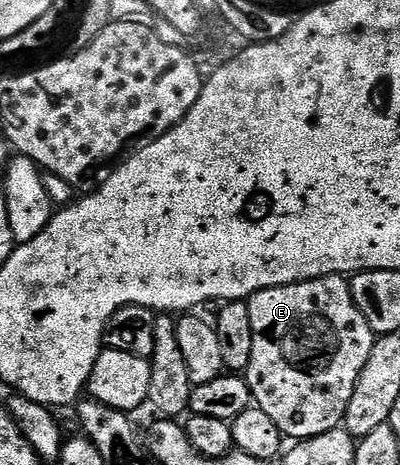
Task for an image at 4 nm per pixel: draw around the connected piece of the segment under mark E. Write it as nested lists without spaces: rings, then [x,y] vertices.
[[[313,278],[307,282],[264,288],[248,299],[252,316],[252,360],[244,377],[253,405],[265,412],[290,440],[315,438],[343,425],[356,380],[360,380],[360,372],[364,372],[364,364],[368,364],[368,356],[372,356],[376,336],[360,308],[356,308],[352,288],[348,284],[326,285],[330,284]]]

